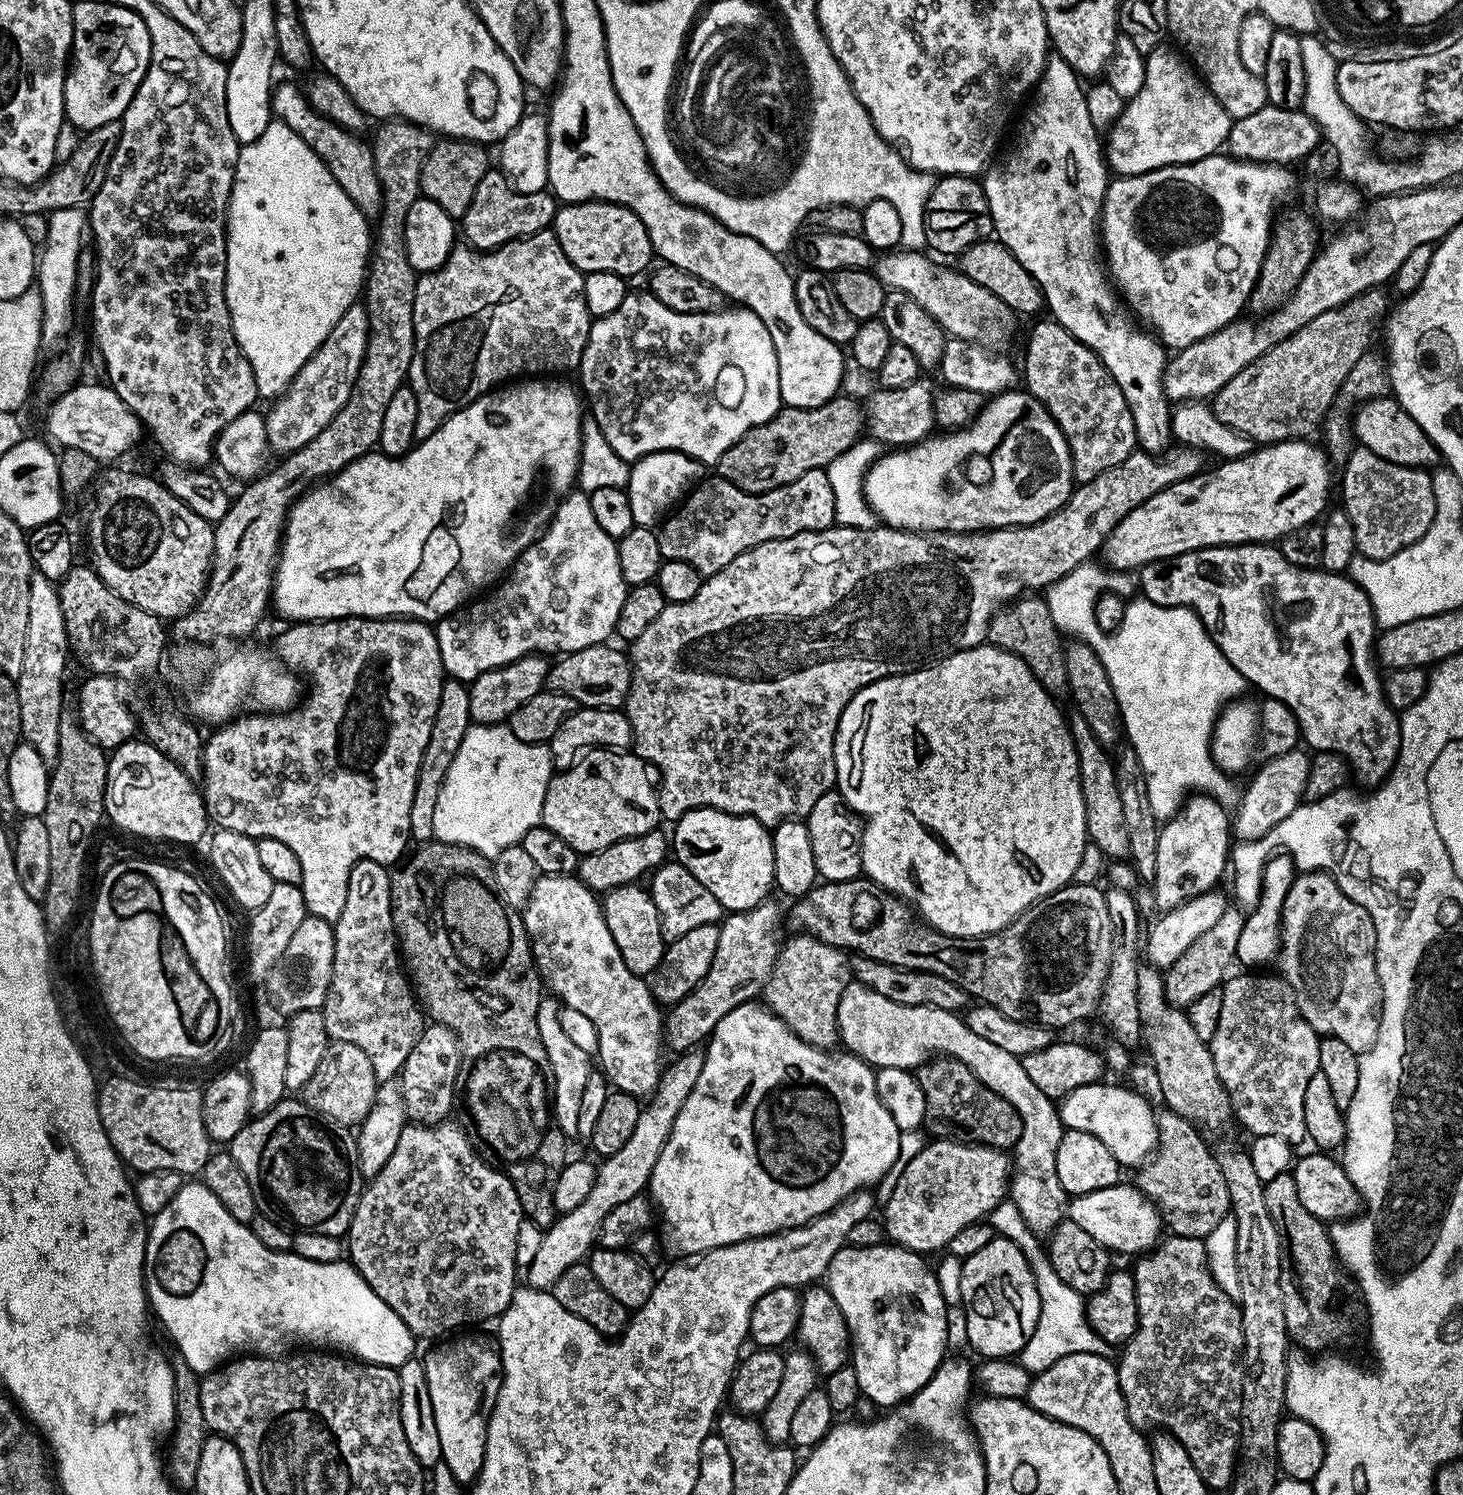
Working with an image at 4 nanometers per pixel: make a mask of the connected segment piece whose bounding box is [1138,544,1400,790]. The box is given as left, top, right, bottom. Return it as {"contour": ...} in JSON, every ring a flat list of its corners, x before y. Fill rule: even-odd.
{"contour":[[1223,544,1217,548,1199,548,1169,560,1156,560,1139,569,1138,576,1140,576,1140,588,1144,591,1141,592,1143,599,1155,604,1169,604,1175,608,1190,608,1198,614,1198,618,1211,634,1212,641,1220,647,1222,654,1226,654,1230,666,1234,666,1234,670,1242,674,1244,681,1251,687,1253,684,1258,691,1265,692,1263,695,1267,699,1282,702,1292,711,1297,724,1300,725,1303,743,1309,749,1317,752,1333,752,1341,756,1348,764,1354,780,1357,780,1364,790,1375,790,1384,783,1392,767,1396,765,1396,756,1400,752,1400,716,1396,709,1386,702,1381,673,1376,673,1378,664,1374,659,1374,645,1378,635,1378,625,1372,613,1370,598,1366,598,1364,591,1348,579,1347,575,1294,566,1286,562,1279,547,1272,544]]}

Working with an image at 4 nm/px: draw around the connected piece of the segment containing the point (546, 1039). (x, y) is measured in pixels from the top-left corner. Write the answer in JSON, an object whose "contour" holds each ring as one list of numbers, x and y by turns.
{"contour":[[556,998,545,999,538,1014,538,1030,542,1038,542,1046,546,1046,548,1067,550,1069,550,1112,554,1117,555,1127,564,1133,565,1137,576,1136,578,1130,578,1109,582,1103,582,1090,586,1090,586,1078,594,1071,594,1064,590,1061,590,1054,581,1050,562,1028,560,1021,561,1001]]}

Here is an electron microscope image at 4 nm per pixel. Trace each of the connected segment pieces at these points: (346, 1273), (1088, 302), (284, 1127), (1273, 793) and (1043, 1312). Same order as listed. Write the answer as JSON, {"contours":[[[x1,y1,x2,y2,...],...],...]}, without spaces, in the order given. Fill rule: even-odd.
{"contours":[[[186,1182,180,1187,178,1194,174,1194,170,1206,166,1206,166,1210,151,1217,144,1266,147,1276,148,1302,155,1319,157,1316,164,1323,164,1328,168,1331,169,1338,176,1343,181,1358,194,1371,200,1372,199,1374,213,1372,221,1364,239,1357,241,1354,279,1358,289,1350,296,1350,301,1346,307,1346,312,1350,339,1350,341,1353,351,1354,355,1359,362,1360,366,1364,381,1364,395,1369,399,1369,400,1365,405,1364,407,1360,413,1359,414,1337,406,1326,406,1322,402,1322,402,1318,398,1318,398,1314,394,1314,394,1310,390,1310,390,1306,386,1306,386,1302,382,1302,382,1298,378,1298,378,1294,374,1294,374,1290,364,1281,356,1267,343,1259,334,1262,310,1262,310,1258,302,1258,296,1252,275,1252,262,1246,262,1242,258,1242,258,1238,254,1238,251,1227,230,1218,230,1210,226,1210,226,1206,222,1206,222,1202,218,1202,218,1198,214,1198,214,1194,210,1194,210,1190,202,1182]],[[1055,54,1049,55,1040,83,1031,97,1032,105,1024,116,1024,125,1008,157,1001,164,993,163,982,176,986,202,992,215,992,231,995,239,1007,246,1010,254,1014,254,1014,258,1018,258,1018,262,1022,262,1026,271,1036,279,1037,286,1044,294,1047,311,1052,311,1049,312,1051,319,1095,352,1114,382,1118,382,1118,390,1122,390,1134,418,1137,445,1143,451,1163,454,1174,440,1170,401,1164,395,1163,385,1166,349,1155,335,1147,331,1144,333,1139,328,1141,325,1126,311,1117,289,1110,283,1101,256,1100,218,1104,211,1104,195,1110,183,1110,169,1102,147,1101,133,1095,120,1090,118,1085,85,1080,84,1083,84,1081,77,1076,75,1070,62]],[[285,1098,269,1112,249,1119,230,1141,230,1151,242,1174,246,1174,246,1182,250,1182,250,1190,254,1190,256,1206,261,1213,279,1214,296,1230,339,1237,347,1233,362,1191,356,1137,349,1125,339,1124,329,1116,315,1112,304,1104,303,1099]],[[1297,746,1289,752,1269,756,1263,762,1265,764,1260,769,1257,767,1251,773,1252,781,1245,788,1243,785,1230,820,1231,831,1240,842,1262,838,1267,832,1274,830,1274,826,1278,826,1282,818,1290,818,1290,814,1294,814,1294,810,1304,800,1306,774,1310,774,1310,756,1303,747]],[[1006,1198,993,1210,990,1223,1003,1239,1012,1240,1018,1246,1018,1250,1022,1250,1028,1265,1032,1267,1040,1299,1038,1322,1034,1326,1034,1334,1030,1334,1026,1346,1018,1354,1019,1365,1028,1373,1035,1374,1054,1366,1054,1362,1070,1354,1093,1352,1099,1356,1105,1355,1110,1345,1102,1338,1098,1338,1095,1330,1089,1326,1085,1297,1058,1278,1054,1266,1048,1260,1047,1251,1042,1247,1041,1237,1028,1229,1026,1218,1022,1218,1018,1206,1014,1206,1011,1198]]]}

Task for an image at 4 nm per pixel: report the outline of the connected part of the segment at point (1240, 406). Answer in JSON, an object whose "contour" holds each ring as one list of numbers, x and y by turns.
{"contour":[[1383,287,1371,288,1334,310,1326,310,1326,314,1318,314,1314,322,1306,322,1302,330,1290,334,1290,338,1266,350,1266,354,1250,362,1250,366,1238,370,1238,374,1234,374,1234,378,1230,378,1230,382,1226,382,1226,386,1222,386,1222,390,1211,397,1210,407,1218,422,1226,422,1230,430,1249,436,1260,446,1311,437,1311,432,1323,425,1325,416,1335,405,1338,390,1342,382,1346,382,1346,374,1350,374,1358,358,1362,358,1362,354,1373,347,1372,335,1375,332,1377,335,1382,321,1390,311,1388,296,1384,291]]}

